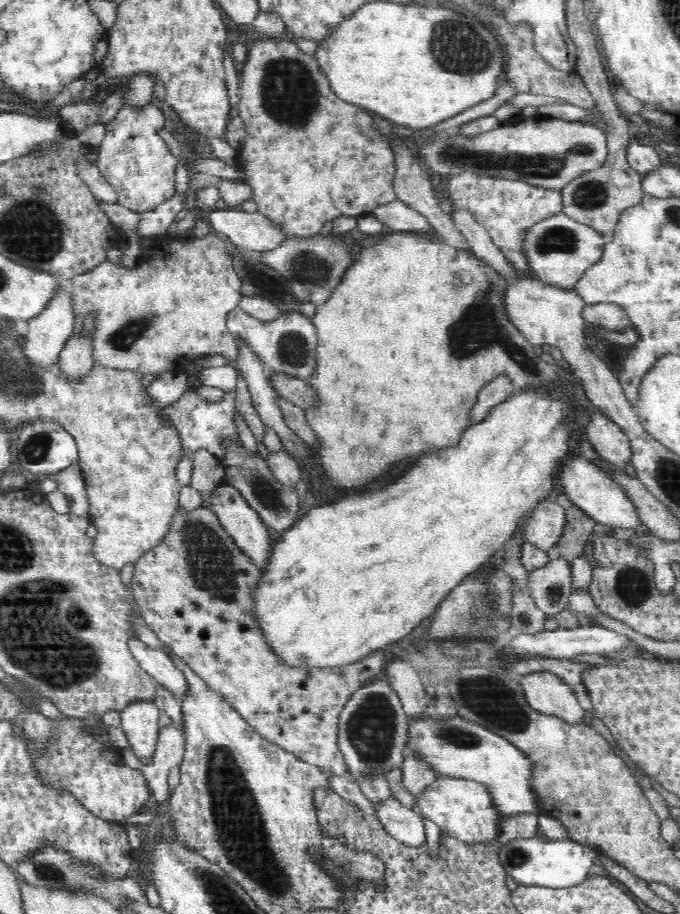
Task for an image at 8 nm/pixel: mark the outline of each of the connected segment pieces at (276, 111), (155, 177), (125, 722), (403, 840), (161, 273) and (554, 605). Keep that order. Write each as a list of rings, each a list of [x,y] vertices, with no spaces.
[[[258,40],[251,44],[248,49],[247,59],[242,69],[242,83],[239,85],[239,103],[236,109],[238,116],[246,122],[249,130],[249,137],[245,142],[241,154],[238,154],[236,167],[246,174],[246,182],[253,188],[253,199],[257,203],[257,211],[267,214],[276,221],[287,223],[287,234],[292,237],[310,237],[322,230],[322,226],[328,221],[333,221],[339,216],[365,216],[370,214],[378,205],[388,204],[397,199],[393,182],[395,179],[394,159],[388,149],[388,143],[382,135],[376,133],[372,117],[362,107],[346,102],[339,98],[339,95],[332,90],[331,81],[321,70],[320,63],[316,57],[304,54],[304,51],[295,43],[294,40]]]
[[[157,106],[144,109],[144,114],[128,114],[128,110],[118,111],[118,116],[106,124],[106,136],[96,151],[95,163],[114,187],[118,204],[140,214],[142,210],[156,206],[176,195],[176,157],[170,153],[166,143],[157,135],[157,131],[166,126],[164,112]]]
[[[157,697],[136,698],[128,702],[119,712],[122,730],[133,752],[138,757],[150,759],[159,732],[158,720],[163,714],[160,701]]]
[[[392,796],[370,801],[372,815],[384,827],[384,832],[397,842],[410,847],[425,844],[425,828],[421,815],[415,814],[412,809],[403,806]]]
[[[210,230],[201,238],[166,235],[166,242],[160,244],[160,250],[162,258],[154,262],[154,270],[146,268],[147,258],[139,260],[133,268],[107,259],[96,268],[71,279],[80,323],[91,321],[98,331],[93,349],[95,363],[121,370],[136,370],[144,372],[144,375],[177,371],[184,368],[192,357],[199,355],[220,354],[237,363],[241,345],[227,330],[227,322],[228,314],[239,307],[243,295],[240,293],[240,278],[234,271],[232,256],[226,252],[226,244]]]
[[[552,559],[547,568],[530,574],[532,596],[544,615],[556,616],[569,605],[573,593],[574,573],[571,561]]]

